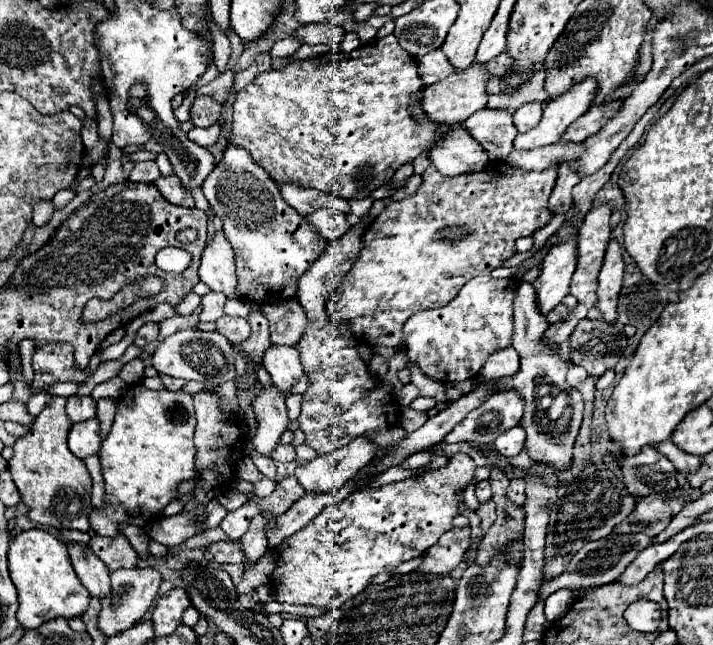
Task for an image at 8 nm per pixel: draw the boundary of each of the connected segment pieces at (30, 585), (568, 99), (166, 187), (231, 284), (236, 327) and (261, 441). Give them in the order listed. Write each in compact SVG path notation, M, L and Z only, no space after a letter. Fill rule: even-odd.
M38 528L16 534L10 540L8 568L20 600L16 616L24 628L38 628L40 624L52 618L68 620L74 616L82 616L84 610L88 608L90 602L88 590L80 584L64 542L60 542L54 534Z
M588 78L570 88L568 92L564 92L562 96L558 96L556 100L550 100L544 106L544 116L540 124L526 134L518 134L514 140L514 148L530 150L558 142L560 136L566 132L566 128L592 108L596 88L598 88L596 80Z
M162 176L154 184L156 184L156 188L162 192L162 196L168 202L178 204L178 206L184 206L184 208L192 208L194 206L192 194L190 192L184 192L184 186L180 184L180 178L178 176L168 176L168 178Z
M218 230L210 244L202 252L200 260L200 280L210 286L214 292L224 292L228 298L236 298L236 274L234 274L234 256L232 246L228 246L228 238L224 236L224 230Z
M222 316L216 322L216 332L226 336L232 344L242 344L250 336L250 324L244 318L232 318L232 316Z
M276 386L264 388L252 398L252 410L258 420L256 436L250 440L254 448L270 456L270 452L278 446L278 438L288 428L288 414L286 414L286 396L280 396L280 390Z

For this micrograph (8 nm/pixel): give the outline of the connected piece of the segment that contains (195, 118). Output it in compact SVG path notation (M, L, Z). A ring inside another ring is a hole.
M198 96L190 110L190 122L194 126L206 128L206 126L216 124L220 120L220 114L222 114L220 102L216 102L212 96Z

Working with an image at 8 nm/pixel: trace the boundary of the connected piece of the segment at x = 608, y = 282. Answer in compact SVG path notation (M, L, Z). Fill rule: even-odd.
M610 240L604 266L598 278L598 306L596 306L608 324L614 324L618 318L616 308L618 308L618 296L622 288L622 274L624 274L622 250L616 240Z

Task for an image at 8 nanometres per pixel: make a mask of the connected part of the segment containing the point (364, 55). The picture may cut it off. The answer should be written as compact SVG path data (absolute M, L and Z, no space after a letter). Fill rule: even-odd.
M394 34L386 36L386 38L380 38L376 40L376 44L372 46L362 46L362 48L356 48L354 52L350 52L346 58L340 58L338 62L330 62L326 58L312 58L312 60L296 60L296 62L290 62L286 68L282 70L270 70L270 72L262 72L256 76L256 80L252 84L248 84L244 90L240 90L236 94L236 100L234 100L234 114L232 114L232 128L230 128L230 138L228 138L228 144L234 144L234 146L240 146L240 148L246 148L252 156L252 160L256 160L256 164L260 164L268 174L270 178L276 182L276 184L296 184L296 186L306 186L306 188L316 188L316 190L322 190L322 192L330 192L330 194L336 194L340 198L346 198L346 200L356 200L356 198L366 198L370 196L370 192L374 192L376 188L380 188L382 184L388 184L394 176L394 172L406 164L406 162L412 162L418 154L422 152L428 152L442 136L444 136L444 128L440 128L438 124L430 122L428 118L424 118L424 122L416 122L412 116L410 116L410 98L414 96L420 96L424 90L424 84L422 84L422 78L418 76L416 72L416 60L404 52L404 48L400 48L398 40Z

